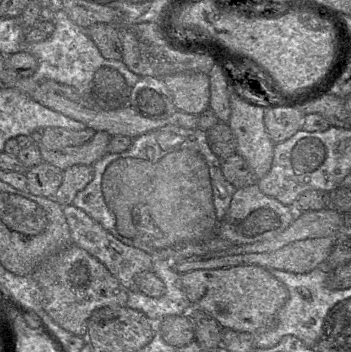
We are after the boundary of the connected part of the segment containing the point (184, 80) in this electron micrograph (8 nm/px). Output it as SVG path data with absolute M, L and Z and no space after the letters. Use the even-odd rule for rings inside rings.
M183 72L162 78L177 111L200 115L209 108L210 77L198 72Z

